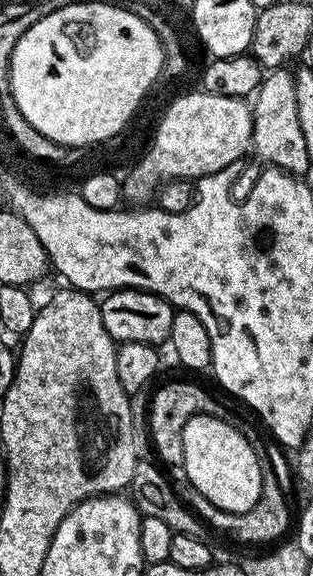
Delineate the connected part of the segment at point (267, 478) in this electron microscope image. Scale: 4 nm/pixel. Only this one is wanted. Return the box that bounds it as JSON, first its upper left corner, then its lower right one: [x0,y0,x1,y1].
[183,433,291,544]

